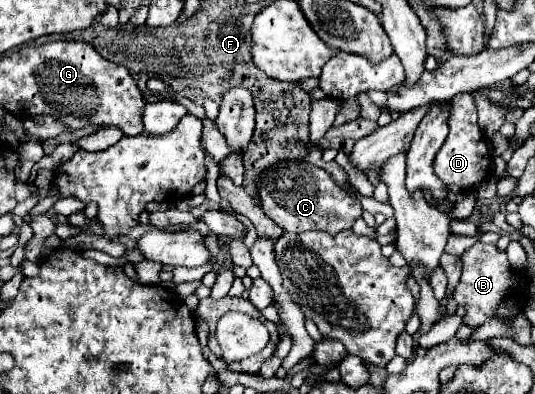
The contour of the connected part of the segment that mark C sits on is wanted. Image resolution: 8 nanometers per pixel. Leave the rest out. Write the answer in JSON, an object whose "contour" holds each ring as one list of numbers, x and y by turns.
{"contour":[[305,160,279,162,273,168,265,170,257,180,257,192,263,202,263,212,283,230,295,234,307,230,327,230,333,234,351,230,363,212,359,200,347,196,329,172]]}

